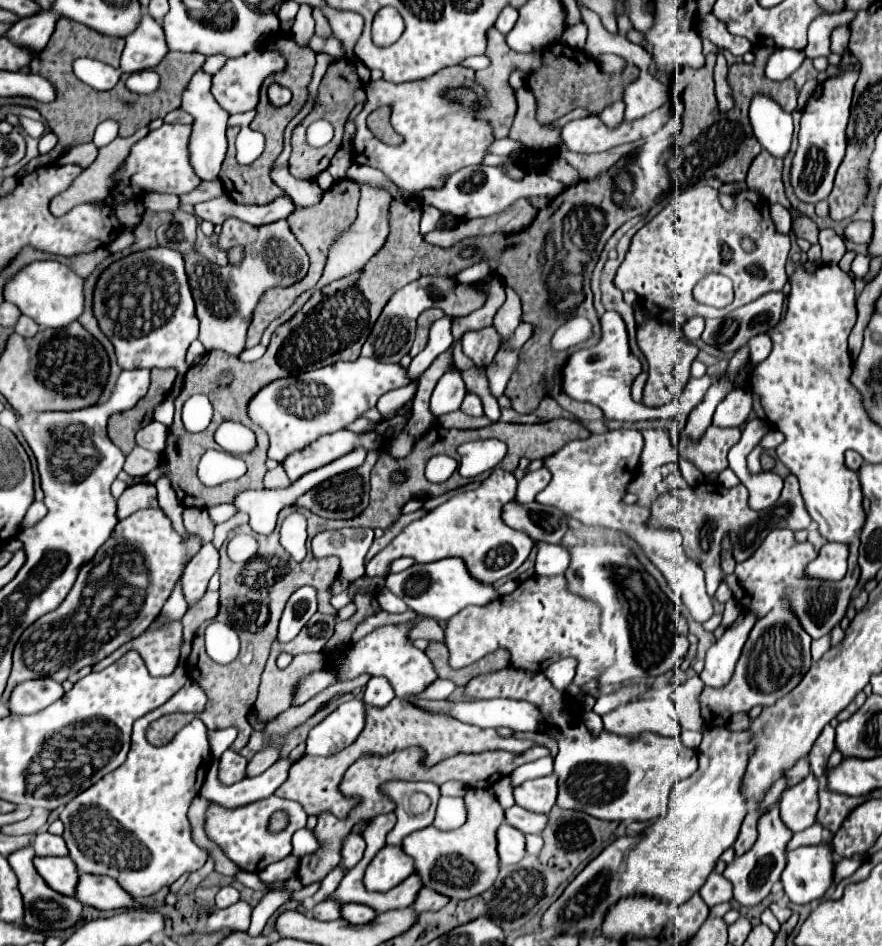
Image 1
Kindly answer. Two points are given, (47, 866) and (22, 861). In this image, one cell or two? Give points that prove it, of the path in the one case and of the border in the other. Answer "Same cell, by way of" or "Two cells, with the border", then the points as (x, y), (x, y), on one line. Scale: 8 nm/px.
Two cells, with the border (35, 856), (33, 860), (34, 867), (38, 870), (40, 877), (54, 891), (66, 897), (75, 897)

